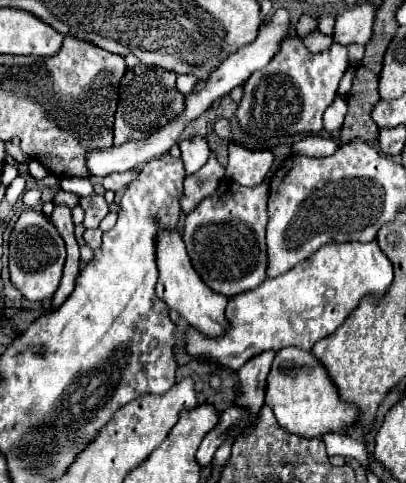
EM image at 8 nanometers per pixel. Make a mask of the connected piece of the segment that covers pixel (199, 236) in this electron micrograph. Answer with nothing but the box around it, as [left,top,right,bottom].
[184,178,268,296]

